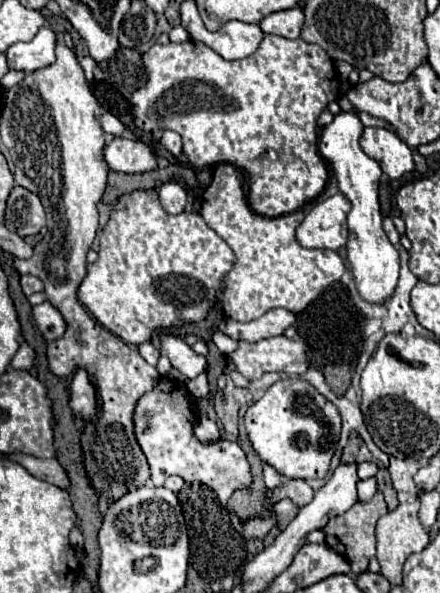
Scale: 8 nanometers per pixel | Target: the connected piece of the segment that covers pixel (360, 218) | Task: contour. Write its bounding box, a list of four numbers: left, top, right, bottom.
[319,113,399,303]

